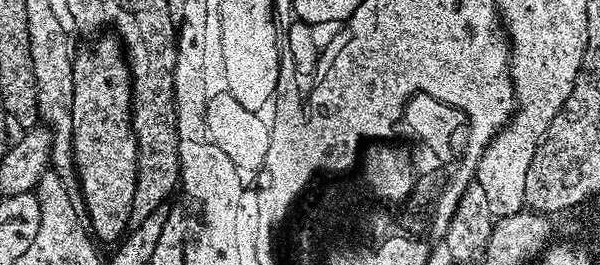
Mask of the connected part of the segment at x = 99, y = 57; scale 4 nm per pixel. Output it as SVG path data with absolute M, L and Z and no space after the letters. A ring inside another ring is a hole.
M99 37L90 50L80 50L74 57L72 70L72 152L74 172L78 180L78 190L86 201L85 217L93 237L99 243L117 243L127 233L131 225L132 200L136 196L138 179L138 136L132 135L126 126L127 93L131 90L130 67L124 57L122 43L117 37Z

